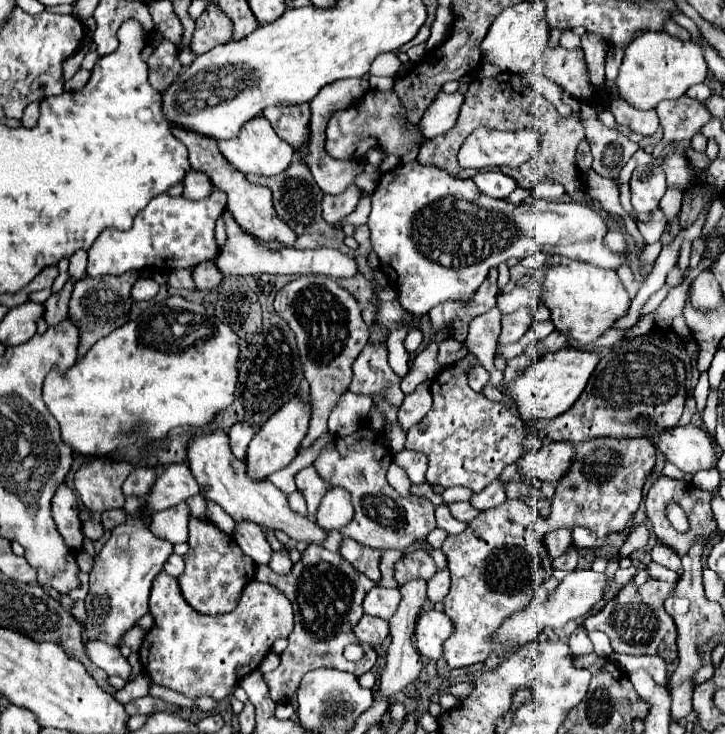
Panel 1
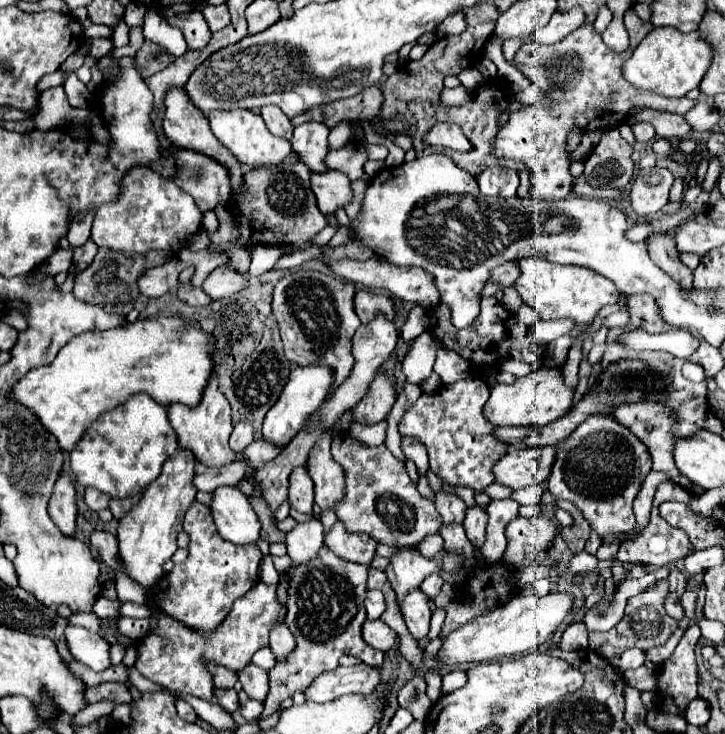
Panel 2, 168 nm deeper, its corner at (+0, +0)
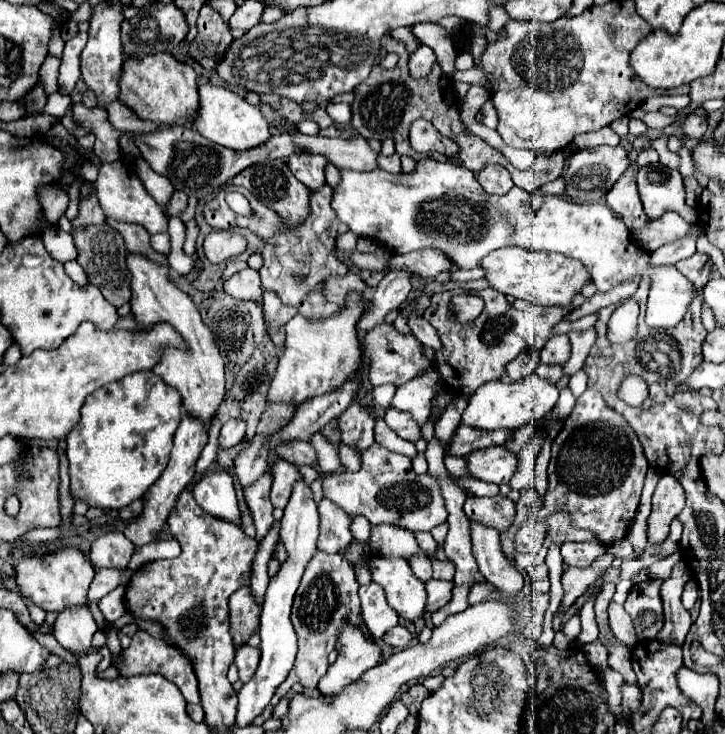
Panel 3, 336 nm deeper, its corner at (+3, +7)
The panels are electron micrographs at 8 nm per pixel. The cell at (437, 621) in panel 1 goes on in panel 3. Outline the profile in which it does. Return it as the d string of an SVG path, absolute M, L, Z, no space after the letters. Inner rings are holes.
M375 554L369 556L367 562L373 582L383 586L391 608L395 608L401 618L415 622L425 610L425 584L417 580L409 562Z

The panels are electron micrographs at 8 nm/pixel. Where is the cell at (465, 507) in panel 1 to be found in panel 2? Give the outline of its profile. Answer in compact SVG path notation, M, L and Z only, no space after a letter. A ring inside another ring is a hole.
M440 491L440 493L436 493L434 505L436 505L438 513L442 515L444 523L462 523L464 521L466 503L458 495L448 495L448 493Z

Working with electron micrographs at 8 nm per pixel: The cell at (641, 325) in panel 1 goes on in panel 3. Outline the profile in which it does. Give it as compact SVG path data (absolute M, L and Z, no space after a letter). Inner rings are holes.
M583 369L577 371L570 377L568 387L571 389L576 398L578 398L586 390L587 375Z

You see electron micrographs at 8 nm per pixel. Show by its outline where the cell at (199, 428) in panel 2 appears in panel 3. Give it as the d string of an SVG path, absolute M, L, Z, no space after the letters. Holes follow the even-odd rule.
M129 254L127 256L127 268L131 272L131 314L137 322L137 330L149 330L155 324L171 324L177 334L187 342L187 350L163 348L163 356L159 364L155 364L153 372L161 376L167 384L179 390L183 396L183 408L203 420L211 422L211 418L217 414L219 404L225 396L225 378L223 378L223 358L215 346L215 340L209 332L209 328L203 324L199 310L195 308L191 296L183 292L171 278L169 278L169 266L167 264L155 264L153 260L147 260L143 254Z

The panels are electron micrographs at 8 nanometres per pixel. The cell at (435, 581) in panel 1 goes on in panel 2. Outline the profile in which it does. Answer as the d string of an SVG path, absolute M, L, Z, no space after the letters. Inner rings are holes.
M434 573L424 579L420 589L428 595L428 599L434 599L434 595L438 595L438 591L442 591L442 585L444 585L444 577L440 573Z

